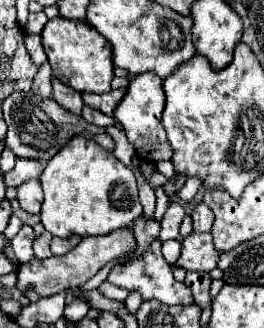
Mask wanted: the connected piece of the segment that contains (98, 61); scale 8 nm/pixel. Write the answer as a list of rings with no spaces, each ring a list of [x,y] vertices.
[[[57,16],[45,24],[41,38],[43,38],[47,60],[53,68],[53,76],[57,80],[71,86],[77,92],[103,94],[111,90],[111,80],[113,80],[111,46],[99,32],[95,32],[95,28],[91,28],[85,22],[75,22]]]

